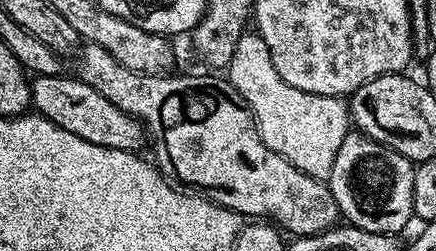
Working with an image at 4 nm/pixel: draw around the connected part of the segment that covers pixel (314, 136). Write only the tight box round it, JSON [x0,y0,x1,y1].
[226,31,353,179]

